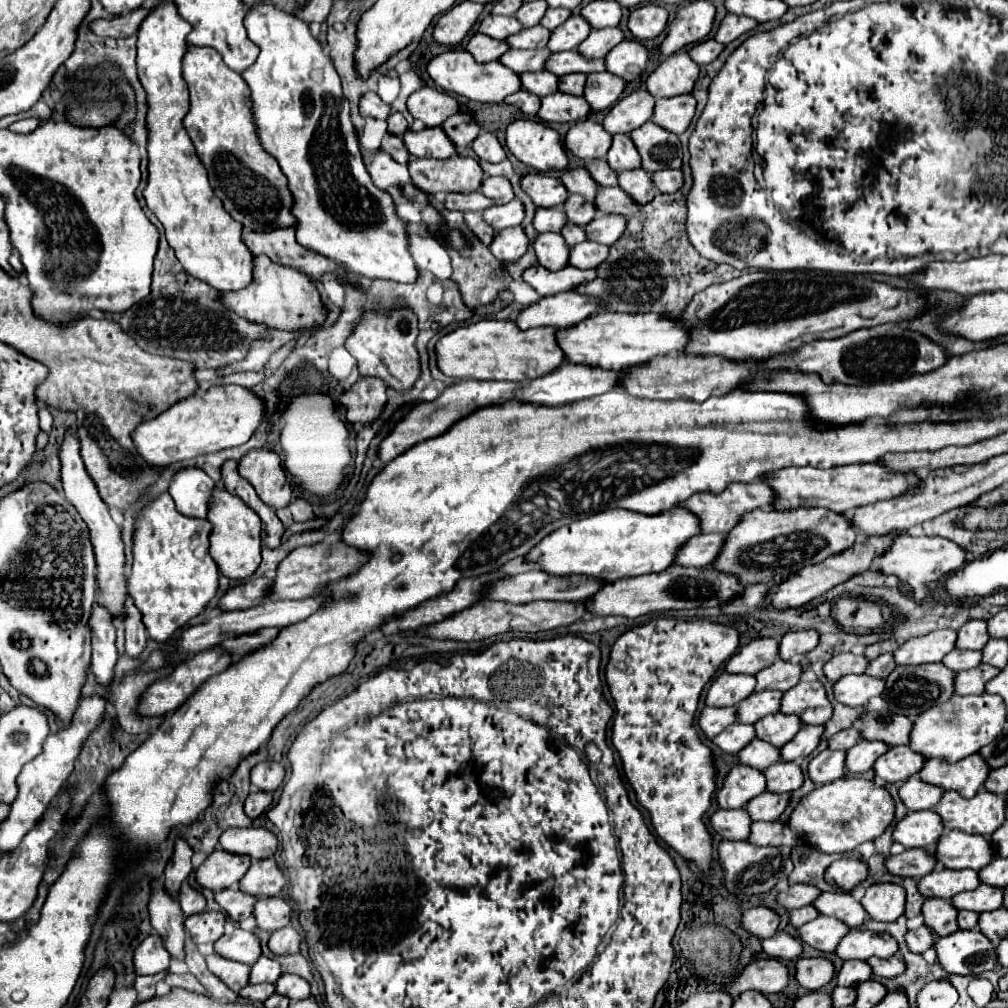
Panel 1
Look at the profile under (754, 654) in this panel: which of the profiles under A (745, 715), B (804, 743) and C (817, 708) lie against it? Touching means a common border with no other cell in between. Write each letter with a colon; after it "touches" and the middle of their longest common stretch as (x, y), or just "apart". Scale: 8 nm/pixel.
A: apart
B: apart
C: apart

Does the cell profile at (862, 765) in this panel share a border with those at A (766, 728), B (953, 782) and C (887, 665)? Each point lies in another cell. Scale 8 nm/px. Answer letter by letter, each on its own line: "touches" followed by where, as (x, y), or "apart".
A: apart
B: apart
C: apart

